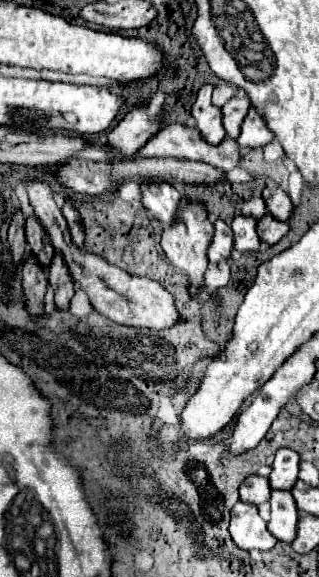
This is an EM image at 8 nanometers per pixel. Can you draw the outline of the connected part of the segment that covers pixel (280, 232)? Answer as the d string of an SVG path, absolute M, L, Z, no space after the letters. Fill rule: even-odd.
M264 214L262 218L258 218L256 230L258 230L260 240L272 246L272 244L276 244L276 242L288 232L288 224L286 224L286 222L280 222L280 220L276 220L276 218L272 218L270 214Z

